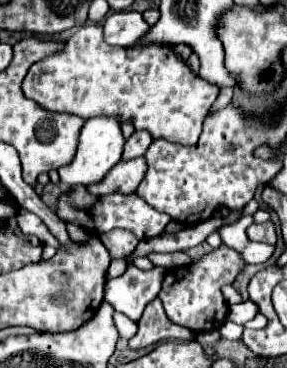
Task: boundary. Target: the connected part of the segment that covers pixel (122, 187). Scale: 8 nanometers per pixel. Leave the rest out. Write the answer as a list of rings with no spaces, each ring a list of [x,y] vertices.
[[[133,158],[127,162],[119,162],[119,166],[115,166],[115,170],[111,170],[111,174],[107,174],[107,178],[103,178],[103,182],[99,182],[95,186],[87,186],[87,192],[95,194],[95,196],[107,196],[113,192],[133,194],[137,190],[139,182],[143,180],[145,170],[147,170],[145,158]]]

